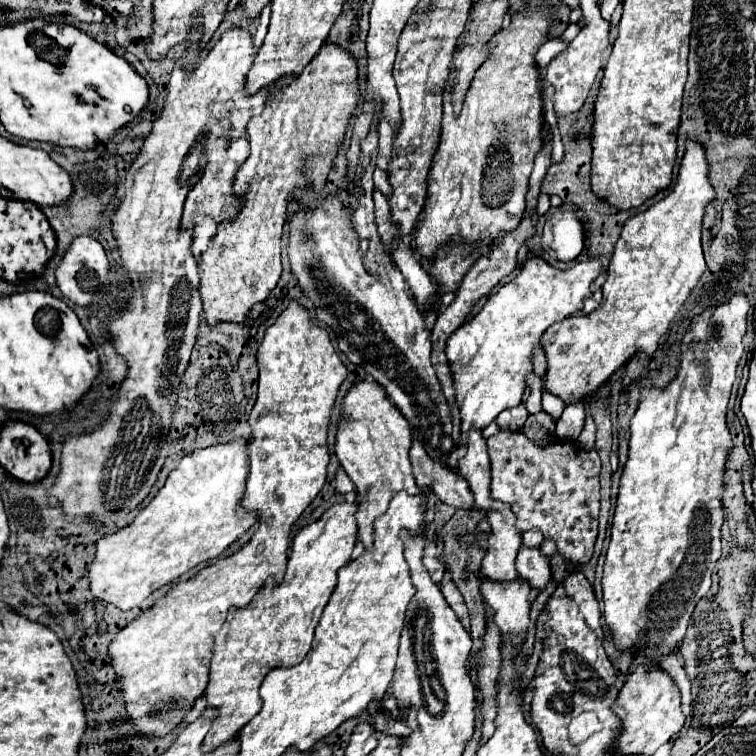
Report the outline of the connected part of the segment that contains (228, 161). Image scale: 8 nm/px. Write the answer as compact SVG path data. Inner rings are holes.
M244 137L230 139L228 148L221 154L217 151L209 153L200 181L188 193L181 219L182 229L191 229L193 239L212 239L218 225L222 221L234 217L234 213L238 211L238 205L242 203L242 197L236 195L232 187L236 173L240 169L240 165L246 161L246 157L248 157L248 141Z

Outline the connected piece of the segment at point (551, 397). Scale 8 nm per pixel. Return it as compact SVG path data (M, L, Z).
M548 391L542 393L542 405L544 405L544 411L546 411L546 413L552 413L556 419L560 417L560 413L562 413L562 409L564 409L562 399L560 399L558 395L554 395L554 393L548 393Z

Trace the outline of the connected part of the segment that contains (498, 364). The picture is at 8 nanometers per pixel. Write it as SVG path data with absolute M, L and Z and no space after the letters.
M586 255L568 271L552 267L542 257L528 257L522 271L490 295L474 319L452 333L446 345L446 357L460 405L462 443L470 427L484 429L500 411L522 403L526 381L532 373L532 355L540 347L544 331L552 323L582 311L582 301L592 297L590 287L600 271L600 257L594 255Z

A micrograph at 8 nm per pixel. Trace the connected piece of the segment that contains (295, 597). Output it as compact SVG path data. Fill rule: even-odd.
M358 501L336 503L328 511L324 511L318 521L302 527L298 535L294 537L294 545L288 557L288 569L286 569L284 579L280 583L274 583L274 579L268 579L258 591L258 595L250 601L250 605L246 605L244 609L230 609L224 627L214 637L210 681L204 691L204 695L208 697L208 705L220 711L218 719L214 721L214 727L208 731L206 741L202 743L206 751L216 749L220 743L228 741L260 711L262 697L258 695L258 687L262 683L262 677L266 677L266 673L274 669L274 665L298 665L298 661L302 661L302 657L306 657L306 653L310 651L316 623L322 615L322 609L326 607L330 599L330 593L336 587L338 569L350 561L350 553L358 539L358 527L354 519L354 513L358 511L358 507L360 507Z

